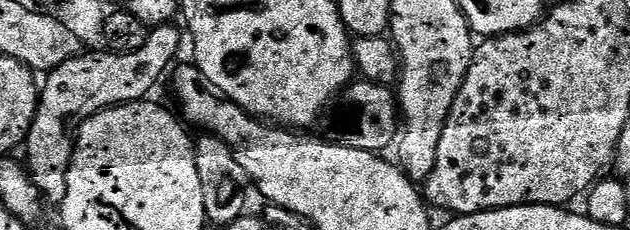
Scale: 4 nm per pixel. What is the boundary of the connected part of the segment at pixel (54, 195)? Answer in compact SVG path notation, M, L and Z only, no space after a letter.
M176 23L164 24L150 31L147 42L139 46L134 52L110 52L101 50L101 53L93 52L82 54L63 62L54 72L44 77L39 88L37 113L29 127L29 133L25 135L23 149L25 148L25 160L27 171L32 176L35 186L41 191L42 197L49 200L53 206L60 206L67 194L67 170L73 157L73 145L75 133L88 116L102 112L105 108L113 108L116 104L133 104L136 100L144 100L150 94L149 91L161 80L161 75L170 71L171 65L178 59L177 51L181 48L182 29Z

